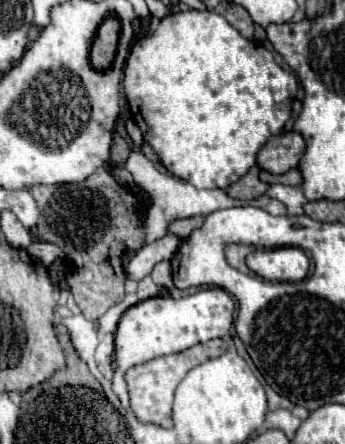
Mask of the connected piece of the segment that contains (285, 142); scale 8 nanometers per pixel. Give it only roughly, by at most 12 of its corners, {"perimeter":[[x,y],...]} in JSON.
{"perimeter":[[281,133],[259,151],[261,169],[281,175],[299,165],[305,141]]}

